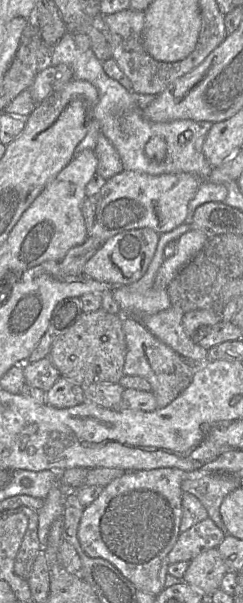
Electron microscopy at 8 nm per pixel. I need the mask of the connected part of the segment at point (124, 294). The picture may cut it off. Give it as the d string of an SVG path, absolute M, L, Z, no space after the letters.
M182 224L170 232L159 235L158 244L152 261L145 274L136 282L114 287L112 295L120 307L121 315L133 316L139 320L143 316L156 314L171 307L166 290L154 288L158 269L165 260L164 248L171 241L192 230L191 224Z

